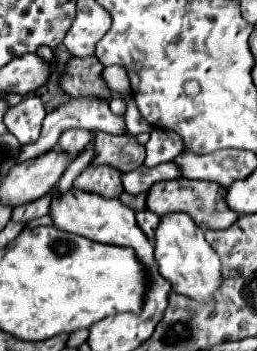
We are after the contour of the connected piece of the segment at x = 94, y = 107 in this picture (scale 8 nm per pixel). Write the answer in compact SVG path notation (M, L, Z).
M71 98L69 102L61 104L59 108L55 108L53 112L47 114L45 122L43 122L43 134L41 138L35 142L35 144L27 144L23 146L21 150L21 156L19 156L19 162L21 160L29 160L29 158L37 158L39 154L51 150L55 146L55 142L59 140L61 132L67 130L67 128L87 128L87 130L107 130L109 134L123 134L125 132L125 120L123 116L115 116L111 110L109 110L109 102L107 100L101 100L101 98Z

